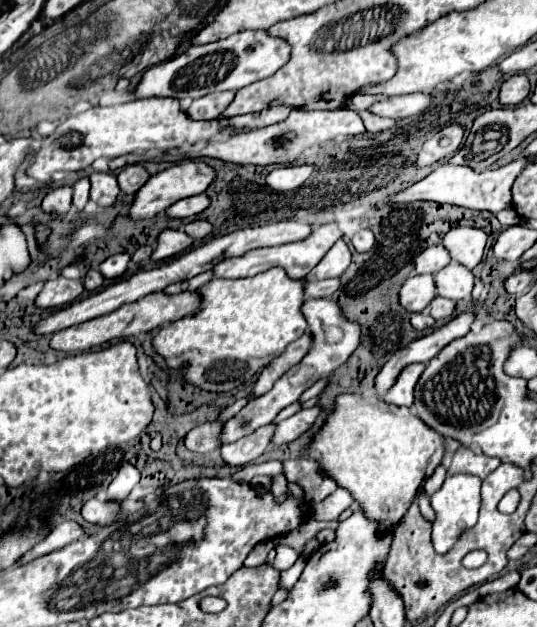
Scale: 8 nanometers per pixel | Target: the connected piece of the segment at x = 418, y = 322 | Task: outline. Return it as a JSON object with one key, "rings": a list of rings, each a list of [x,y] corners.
{"rings":[[[422,311],[422,313],[412,313],[412,315],[410,315],[410,323],[412,323],[414,329],[420,329],[420,331],[434,327],[434,319],[432,319],[426,311]]]}

